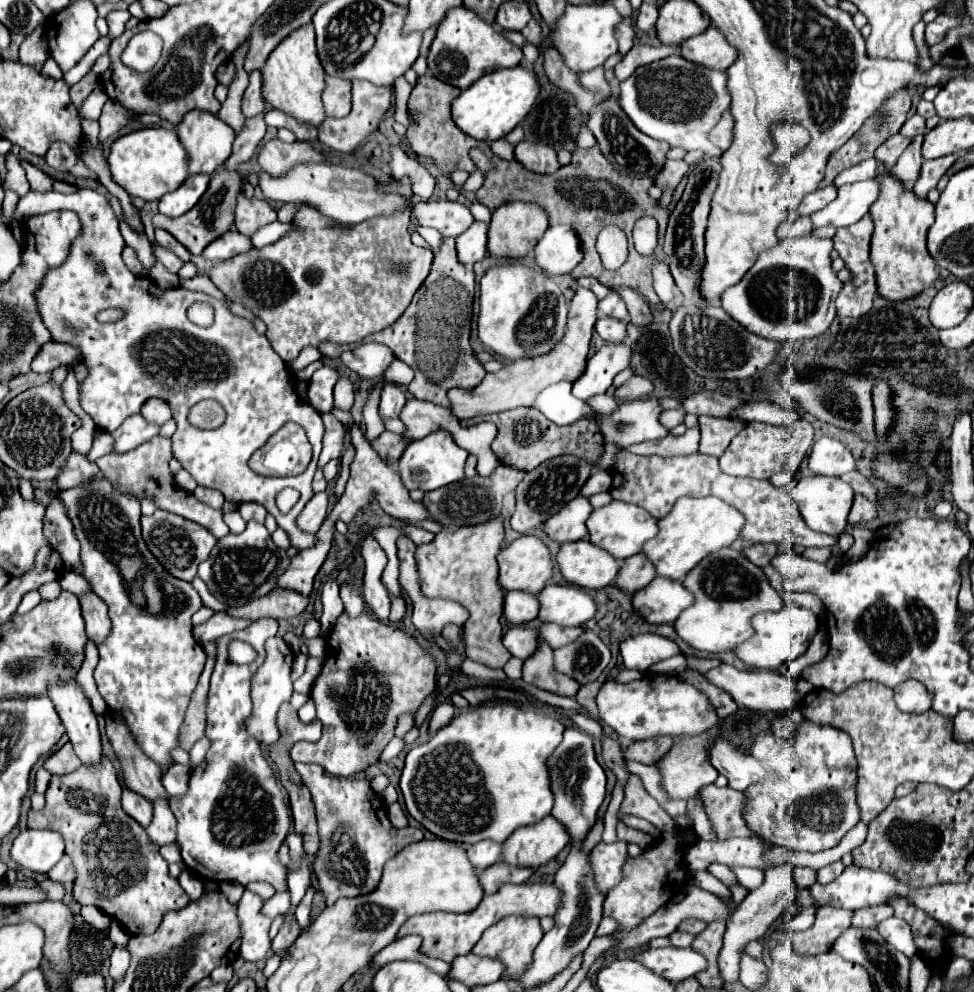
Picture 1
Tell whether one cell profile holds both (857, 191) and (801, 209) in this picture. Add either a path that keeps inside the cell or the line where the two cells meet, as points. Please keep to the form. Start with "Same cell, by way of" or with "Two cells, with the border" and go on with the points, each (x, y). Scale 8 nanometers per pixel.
Two cells, with the border (810, 217), (813, 213), (819, 212), (820, 210), (823, 210), (825, 207), (828, 207), (828, 204), (831, 204), (837, 198), (837, 187)

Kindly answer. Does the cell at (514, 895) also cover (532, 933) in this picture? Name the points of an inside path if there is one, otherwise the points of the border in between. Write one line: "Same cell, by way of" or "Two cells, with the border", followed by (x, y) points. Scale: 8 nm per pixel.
Two cells, with the border (471, 953), (472, 948), (476, 946), (482, 934), (490, 926), (494, 926), (494, 924), (506, 918), (506, 916), (525, 916), (540, 919)

